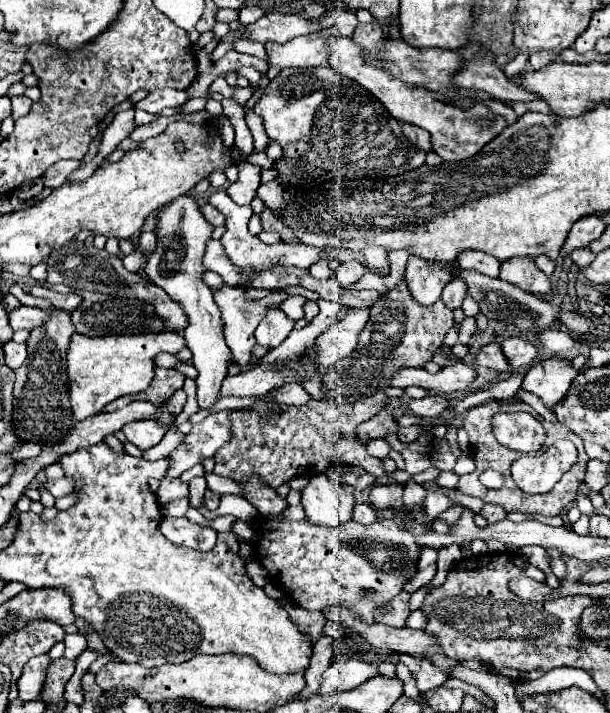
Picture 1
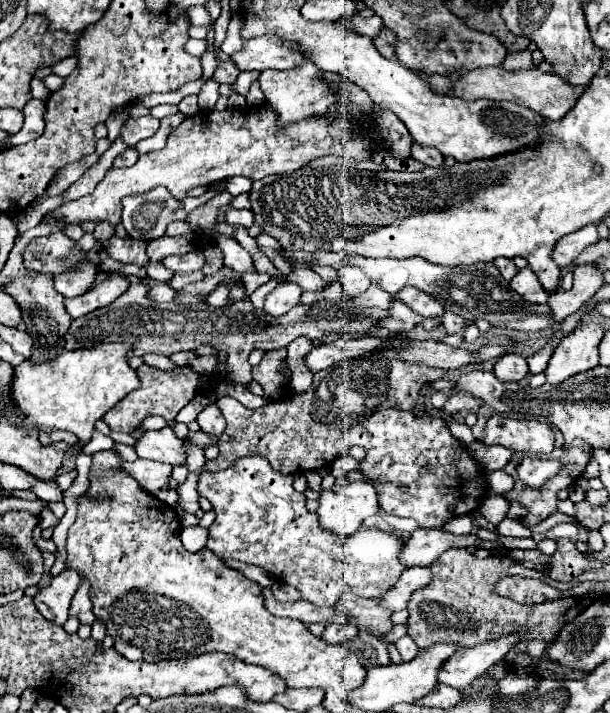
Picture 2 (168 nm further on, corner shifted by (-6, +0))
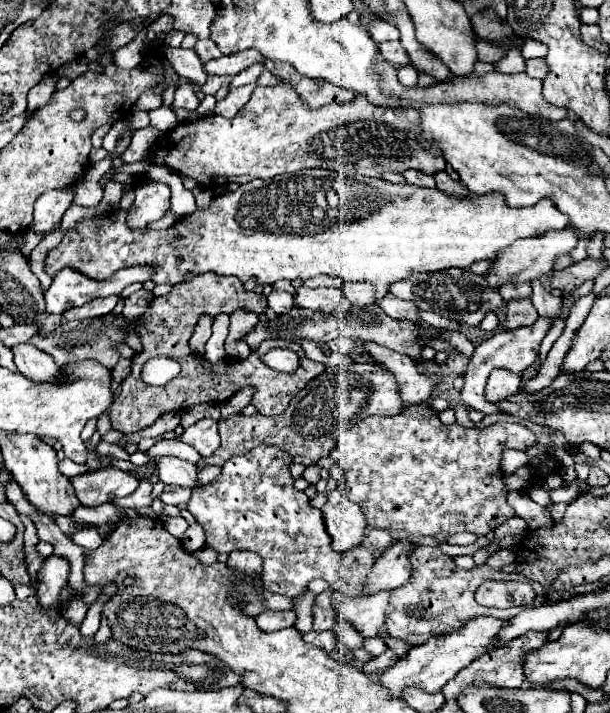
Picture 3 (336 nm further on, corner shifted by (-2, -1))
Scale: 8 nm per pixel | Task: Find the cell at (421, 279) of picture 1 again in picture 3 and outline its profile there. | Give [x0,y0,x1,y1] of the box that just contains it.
[380,293,420,321]

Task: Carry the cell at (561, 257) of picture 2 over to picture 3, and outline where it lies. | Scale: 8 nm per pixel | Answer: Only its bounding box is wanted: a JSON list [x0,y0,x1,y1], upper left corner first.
[488,227,580,287]

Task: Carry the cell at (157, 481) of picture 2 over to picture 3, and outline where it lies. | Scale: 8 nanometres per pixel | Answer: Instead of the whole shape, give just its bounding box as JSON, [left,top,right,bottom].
[70,465,140,507]

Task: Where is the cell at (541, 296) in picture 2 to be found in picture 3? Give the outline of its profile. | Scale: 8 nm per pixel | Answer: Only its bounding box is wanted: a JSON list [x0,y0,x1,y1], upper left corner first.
[506,299,538,329]

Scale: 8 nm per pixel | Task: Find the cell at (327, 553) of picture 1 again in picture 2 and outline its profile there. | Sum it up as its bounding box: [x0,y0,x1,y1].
[196,456,406,606]

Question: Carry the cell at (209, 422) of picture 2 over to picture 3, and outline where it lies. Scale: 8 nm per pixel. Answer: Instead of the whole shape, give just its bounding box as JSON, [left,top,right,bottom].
[180,419,220,455]

